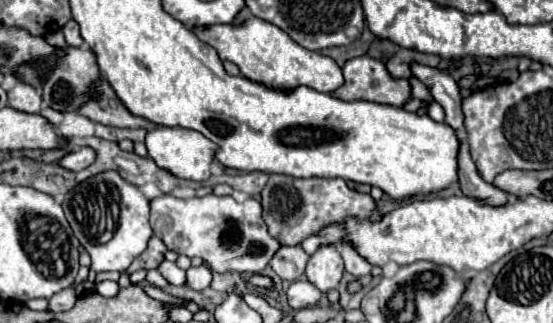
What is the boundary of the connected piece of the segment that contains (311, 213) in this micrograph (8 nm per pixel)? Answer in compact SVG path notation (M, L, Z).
M269 175L261 191L261 207L267 231L279 239L281 247L299 245L307 235L317 235L327 223L343 223L343 219L351 215L355 215L355 219L379 219L381 215L369 195L351 191L343 179L295 179L291 175Z

